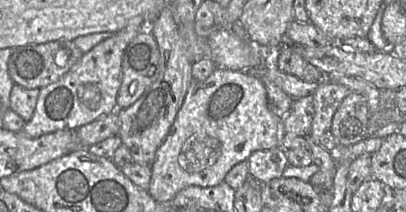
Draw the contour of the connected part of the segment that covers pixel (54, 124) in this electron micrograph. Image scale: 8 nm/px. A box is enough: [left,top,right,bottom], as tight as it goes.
[20,16,152,138]

